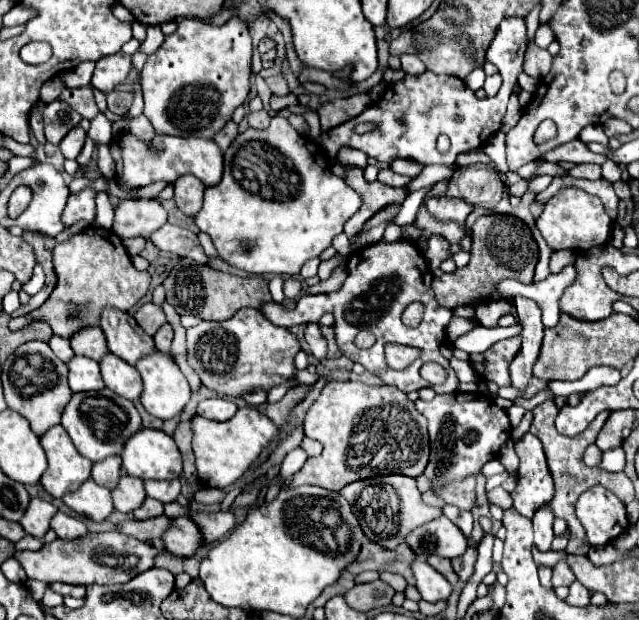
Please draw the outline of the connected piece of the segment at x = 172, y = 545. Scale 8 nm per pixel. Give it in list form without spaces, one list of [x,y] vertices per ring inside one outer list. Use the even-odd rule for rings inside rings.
[[[189,517],[171,519],[169,529],[161,535],[165,549],[179,557],[191,557],[201,547],[201,533]]]

